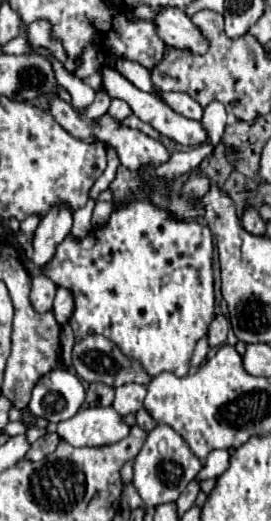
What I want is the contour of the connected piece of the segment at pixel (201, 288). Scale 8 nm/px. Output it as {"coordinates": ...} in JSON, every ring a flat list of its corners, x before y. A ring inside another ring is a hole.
{"coordinates":[[149,198,147,200,133,200,129,206,125,208,115,208,111,214,111,220,103,226,103,228,95,228,91,230,91,234,83,240,75,240,73,236,67,236,63,240,63,244,59,244,53,260,49,262,45,274,63,288,69,288,75,296,75,312,69,320,73,332,75,332,75,342,81,342,83,338,87,338,89,334,101,334,111,338,121,350,123,354,127,354,129,358,135,358,137,362,143,364,143,368,147,370,147,374,157,376,161,372,173,372,175,376,187,376,189,374,189,360,193,354,195,344,207,334,209,322,213,320,213,242,211,242,211,232,207,230,205,224,195,222,195,220,177,220,169,210,153,204],[169,274,169,284,161,284,161,276]]}

